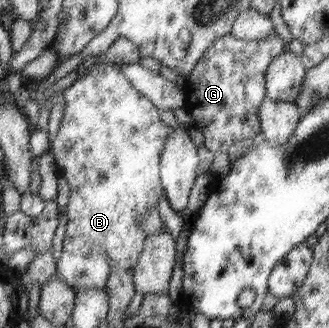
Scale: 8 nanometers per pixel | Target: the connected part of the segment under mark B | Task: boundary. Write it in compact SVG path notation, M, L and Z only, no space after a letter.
M98 62L80 78L62 91L65 98L64 115L55 140L50 142L57 177L65 178L69 186L67 202L67 230L62 250L71 254L90 254L94 244L108 251L111 272L116 266L130 266L131 271L140 260L140 254L147 244L147 232L138 225L138 218L150 209L158 207L164 190L159 180L159 158L171 128L161 120L157 106L133 87L115 63Z

